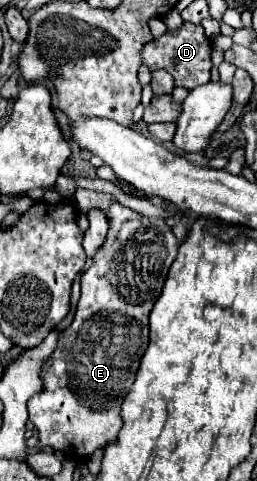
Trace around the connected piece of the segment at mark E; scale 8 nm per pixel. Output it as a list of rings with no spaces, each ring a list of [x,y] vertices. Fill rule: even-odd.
[[[114,202],[106,218],[110,222],[106,242],[100,246],[98,254],[92,258],[92,268],[82,274],[82,294],[76,306],[72,324],[60,334],[58,348],[50,356],[46,368],[42,370],[42,392],[34,394],[28,402],[28,414],[34,426],[40,430],[40,444],[52,446],[54,450],[68,450],[78,458],[90,456],[94,450],[104,448],[108,442],[116,440],[116,434],[122,426],[120,406],[124,394],[134,382],[134,374],[140,366],[140,358],[148,348],[148,314],[162,292],[164,280],[172,262],[176,260],[178,242],[170,230],[170,236],[134,236],[122,232],[140,230],[142,220],[136,222],[136,212]],[[112,318],[132,318],[134,322],[108,322]]]

